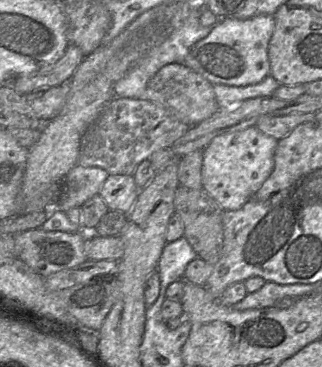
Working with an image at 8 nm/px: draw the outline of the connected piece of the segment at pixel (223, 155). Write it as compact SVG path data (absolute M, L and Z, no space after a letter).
M257 126L215 137L204 150L203 189L224 211L241 209L273 172L278 142L279 140L264 133Z

